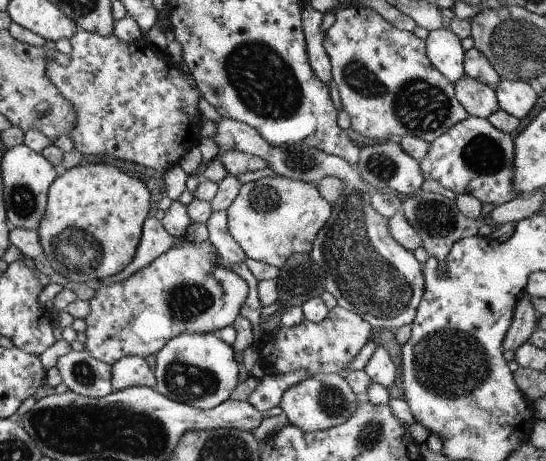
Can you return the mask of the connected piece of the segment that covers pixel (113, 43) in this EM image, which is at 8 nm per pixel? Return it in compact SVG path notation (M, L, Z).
M83 28L76 32L70 42L73 52L69 65L62 67L51 59L46 71L76 110L76 122L71 133L74 149L85 155L109 155L161 172L179 162L189 147L198 145L201 139L199 129L192 130L191 126L196 122L201 123L201 114L198 121L195 117L190 118L187 112L195 115L202 91L195 87L190 73L182 72L173 63L165 48L145 38L127 43L114 33L102 36Z

